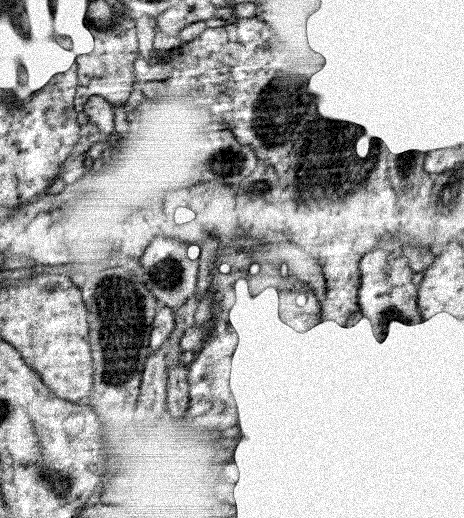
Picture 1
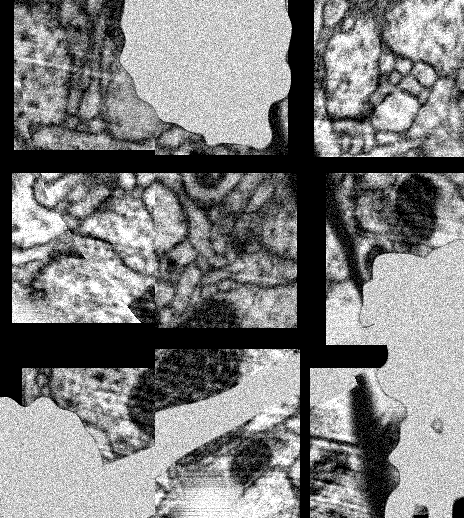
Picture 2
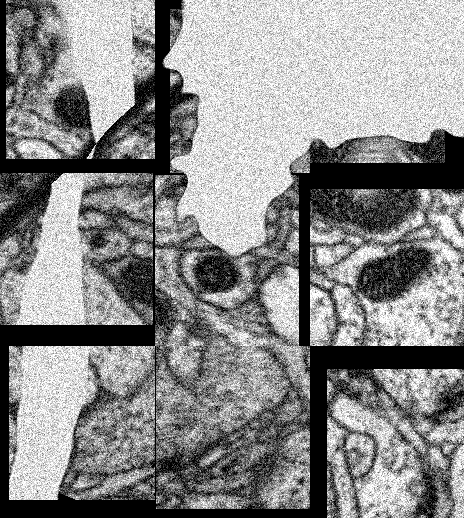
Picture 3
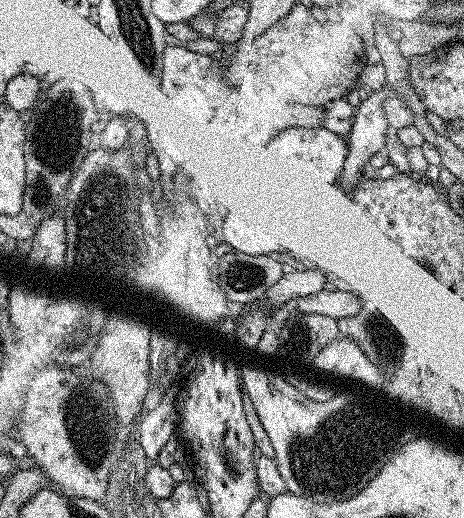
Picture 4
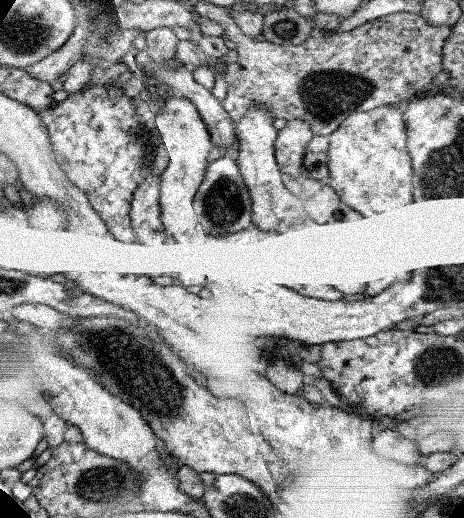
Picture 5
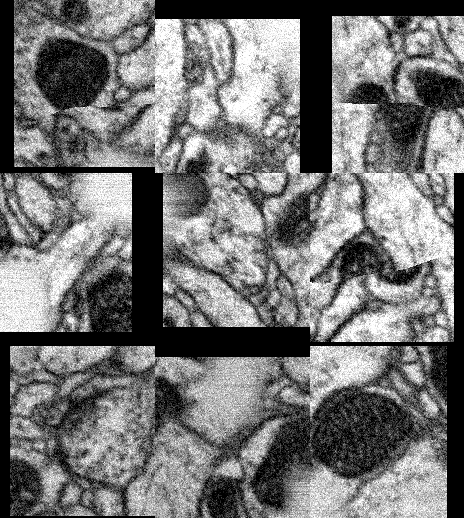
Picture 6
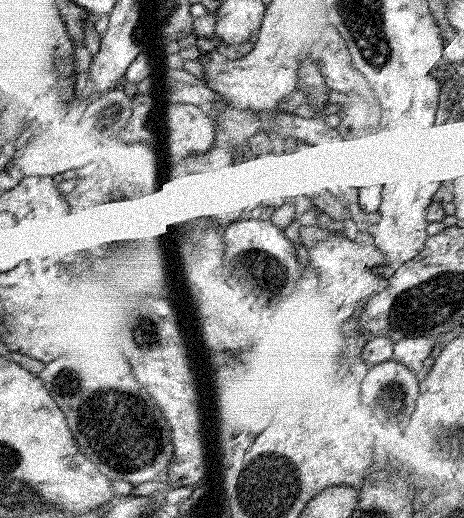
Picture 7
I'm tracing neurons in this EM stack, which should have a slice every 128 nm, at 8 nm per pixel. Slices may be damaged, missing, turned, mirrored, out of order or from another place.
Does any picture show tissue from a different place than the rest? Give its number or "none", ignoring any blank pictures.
none

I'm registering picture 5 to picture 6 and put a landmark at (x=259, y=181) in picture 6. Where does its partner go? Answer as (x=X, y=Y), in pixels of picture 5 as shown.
(x=394, y=442)

